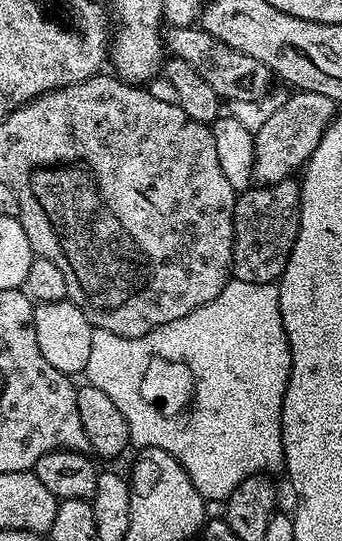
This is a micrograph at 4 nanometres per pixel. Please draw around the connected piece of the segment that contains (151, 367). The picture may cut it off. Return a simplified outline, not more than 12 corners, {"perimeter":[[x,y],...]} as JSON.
{"perimeter":[[279,285],[123,338],[86,378],[205,500],[284,466]]}

